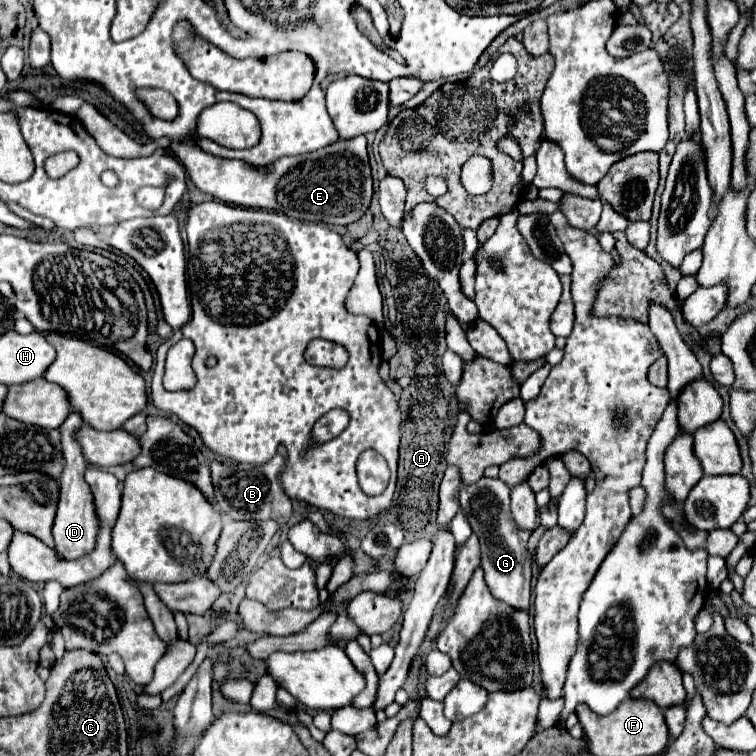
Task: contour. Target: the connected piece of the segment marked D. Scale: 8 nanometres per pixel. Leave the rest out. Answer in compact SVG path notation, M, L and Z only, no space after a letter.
M70 412L70 416L64 420L60 426L60 442L62 442L62 452L64 452L64 472L60 474L60 502L58 502L58 514L54 520L54 544L56 550L62 558L80 558L86 556L94 550L96 536L100 530L100 522L96 516L96 506L94 506L94 496L84 480L84 470L86 470L86 460L82 454L80 444L76 442L76 432L84 420L76 416L76 412Z

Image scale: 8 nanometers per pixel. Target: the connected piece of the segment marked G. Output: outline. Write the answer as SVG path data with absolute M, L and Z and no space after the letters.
M482 478L460 490L460 506L466 514L472 532L480 540L482 550L482 568L486 574L486 584L490 592L514 606L528 610L530 604L530 580L532 580L532 562L528 552L528 538L532 532L516 528L516 522L510 512L510 488L502 484L500 478Z

